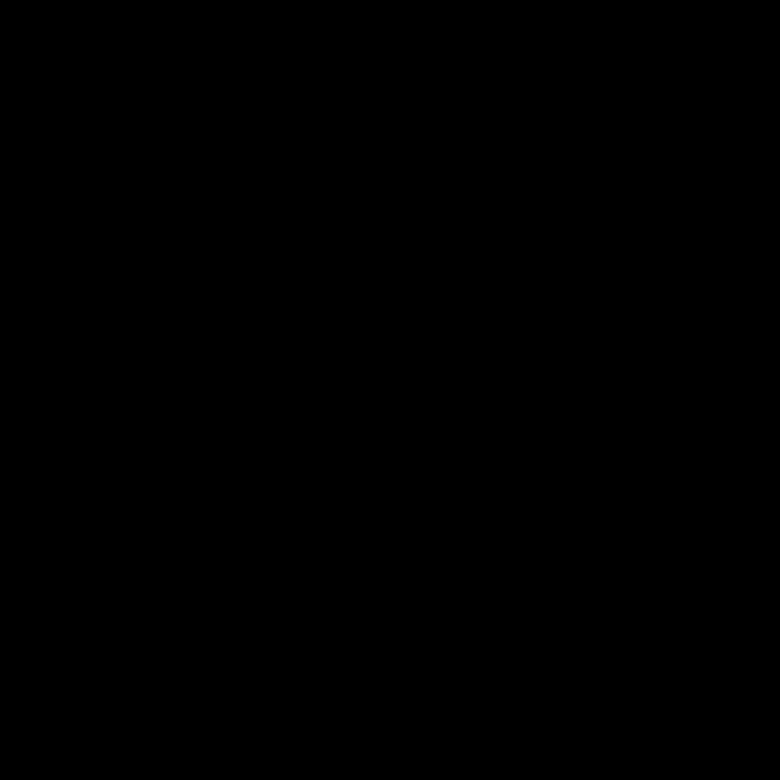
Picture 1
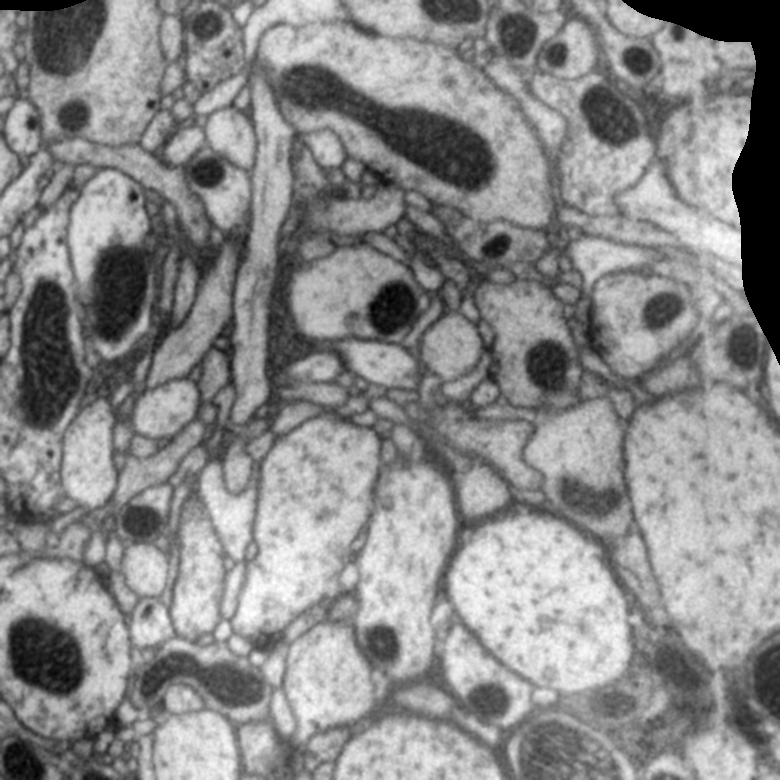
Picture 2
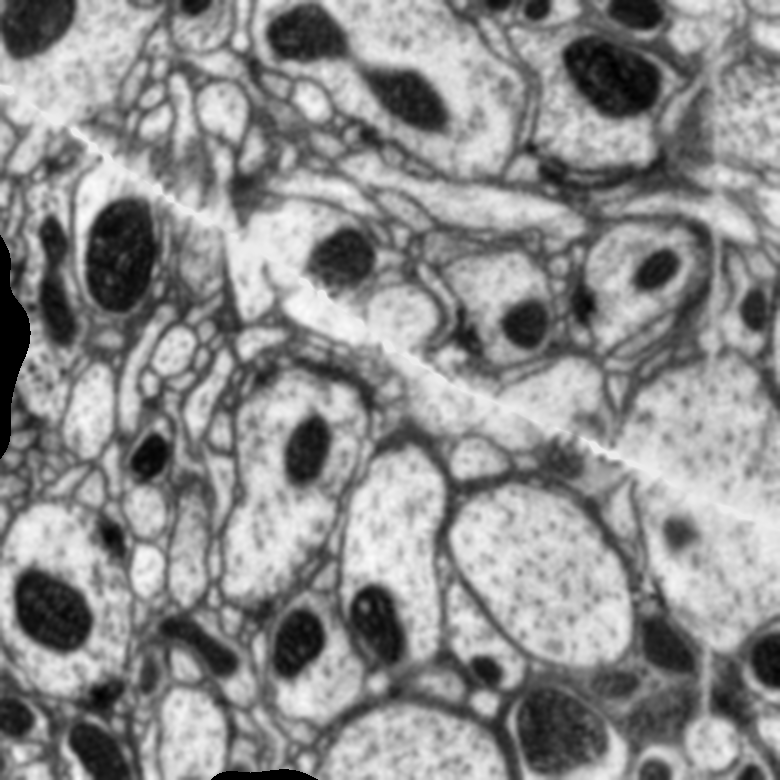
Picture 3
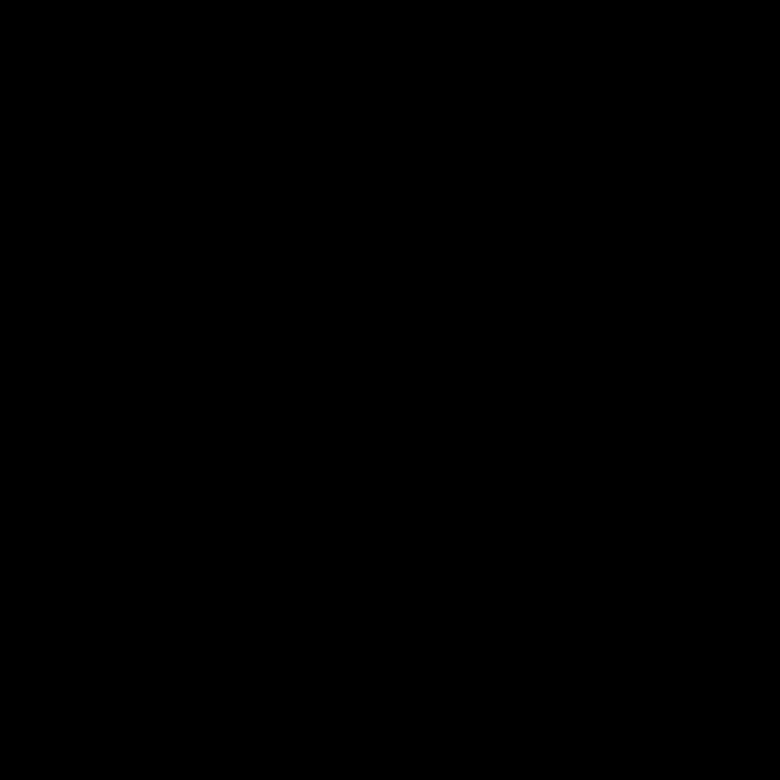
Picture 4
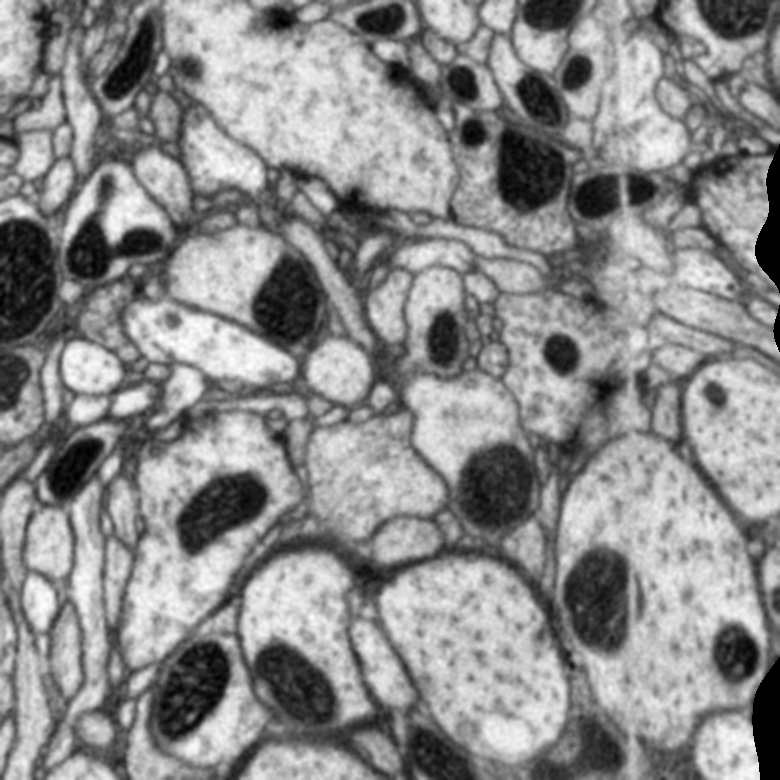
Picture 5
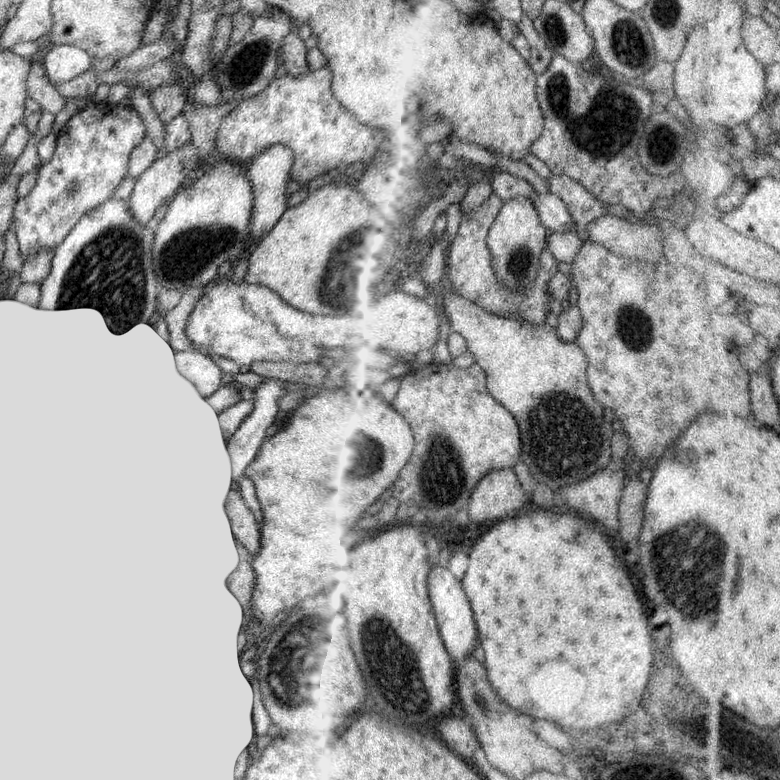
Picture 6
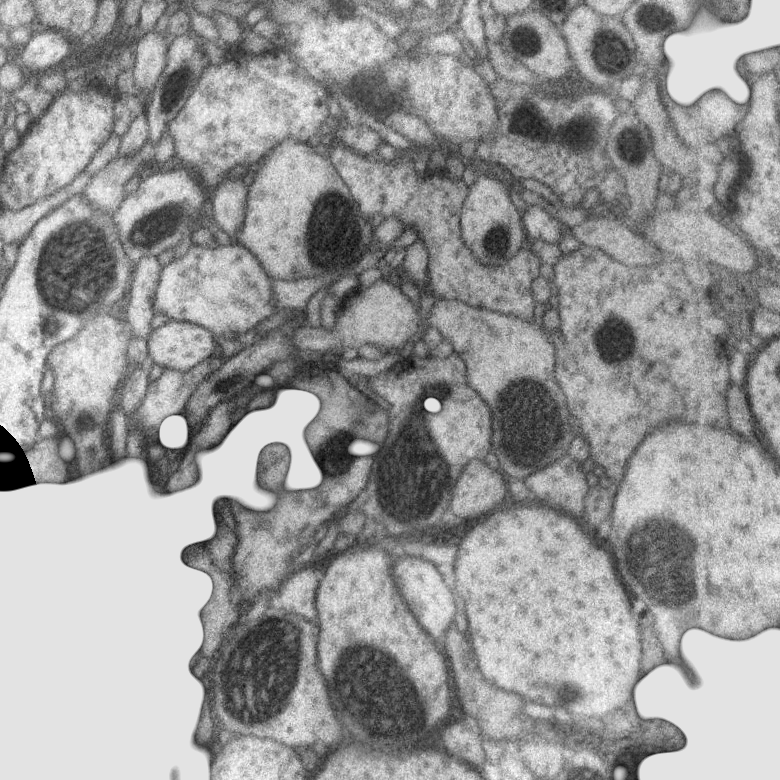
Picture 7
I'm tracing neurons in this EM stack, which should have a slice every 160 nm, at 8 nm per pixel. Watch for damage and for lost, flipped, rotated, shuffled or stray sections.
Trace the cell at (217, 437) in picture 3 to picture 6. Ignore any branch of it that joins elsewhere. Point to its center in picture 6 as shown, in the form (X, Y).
(241, 524)

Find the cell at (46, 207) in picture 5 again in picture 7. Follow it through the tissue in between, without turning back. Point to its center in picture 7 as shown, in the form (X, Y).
(105, 191)

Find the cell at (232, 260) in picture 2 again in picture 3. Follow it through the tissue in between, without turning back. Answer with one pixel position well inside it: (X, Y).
(129, 401)

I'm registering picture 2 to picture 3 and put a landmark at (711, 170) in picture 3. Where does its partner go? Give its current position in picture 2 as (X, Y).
(696, 223)

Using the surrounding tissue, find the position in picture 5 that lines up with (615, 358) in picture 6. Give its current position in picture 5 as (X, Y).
(534, 393)

